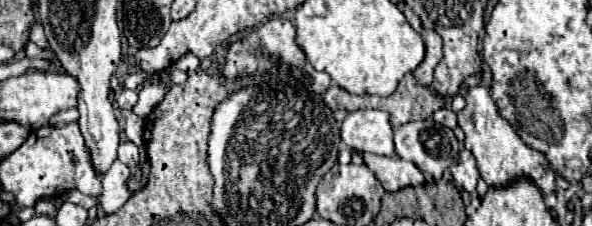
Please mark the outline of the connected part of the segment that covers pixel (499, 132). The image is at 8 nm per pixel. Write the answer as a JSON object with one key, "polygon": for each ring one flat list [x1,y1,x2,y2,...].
{"polygon":[[472,86,466,90,466,108,458,112,458,126,466,134,466,148,472,150,478,162,480,176,486,180,488,186,506,186,518,176,528,176,536,182,536,186,548,194,554,190,556,184,556,172,550,168,550,162,546,162,546,156,532,146,526,146,518,134,514,134,514,128,506,118,500,116,498,106,490,94,488,88,484,86]]}

